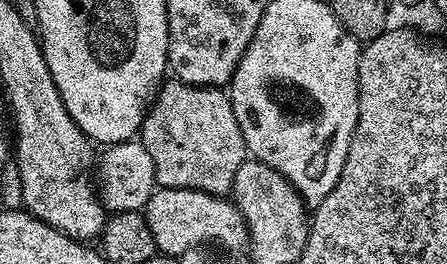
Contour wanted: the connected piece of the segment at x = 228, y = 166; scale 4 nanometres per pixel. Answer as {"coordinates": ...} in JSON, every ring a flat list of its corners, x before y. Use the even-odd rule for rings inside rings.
{"coordinates":[[176,77,162,82,157,98,141,123,139,141,147,153,151,153,160,186,195,189,222,197,232,192,235,173,239,173,239,165,243,165,247,158,243,133,239,129,239,121,235,121,235,109,228,94,219,87,196,87]]}

